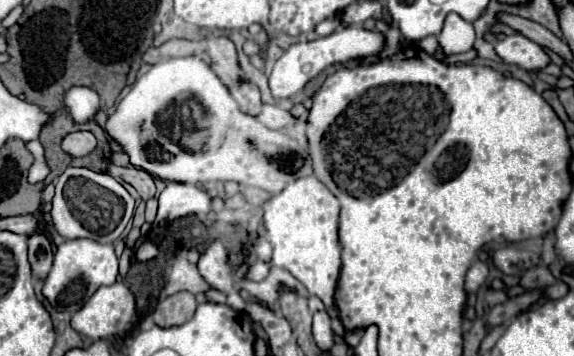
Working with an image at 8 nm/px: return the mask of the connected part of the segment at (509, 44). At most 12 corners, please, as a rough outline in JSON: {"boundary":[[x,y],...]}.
{"boundary":[[523,34],[495,44],[503,62],[523,70],[551,64],[547,52]]}

